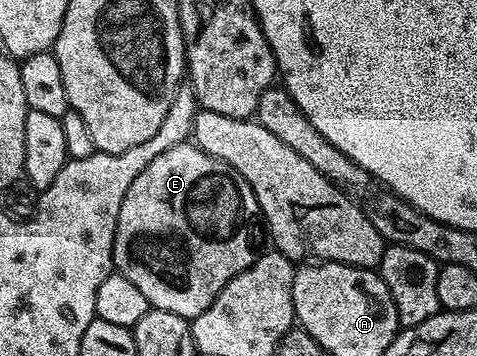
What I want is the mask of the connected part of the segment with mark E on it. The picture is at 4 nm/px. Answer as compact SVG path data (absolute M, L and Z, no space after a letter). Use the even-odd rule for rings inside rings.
M186 143L163 151L163 155L155 155L155 159L151 159L151 163L147 163L147 167L143 167L143 171L139 171L139 179L135 179L131 183L131 187L127 187L127 195L123 195L123 207L119 207L119 223L115 227L113 264L116 272L131 279L131 283L135 283L135 287L139 287L139 291L146 297L150 307L171 311L180 317L192 319L203 311L207 311L207 307L211 307L211 303L219 295L219 291L223 291L226 283L247 267L251 267L251 263L257 261L266 245L267 230L261 216L261 208L255 199L255 191L251 191L247 179L243 179L243 175L239 175L239 171L235 171L235 167L223 163L223 159L215 159L211 155L207 155L195 143Z

